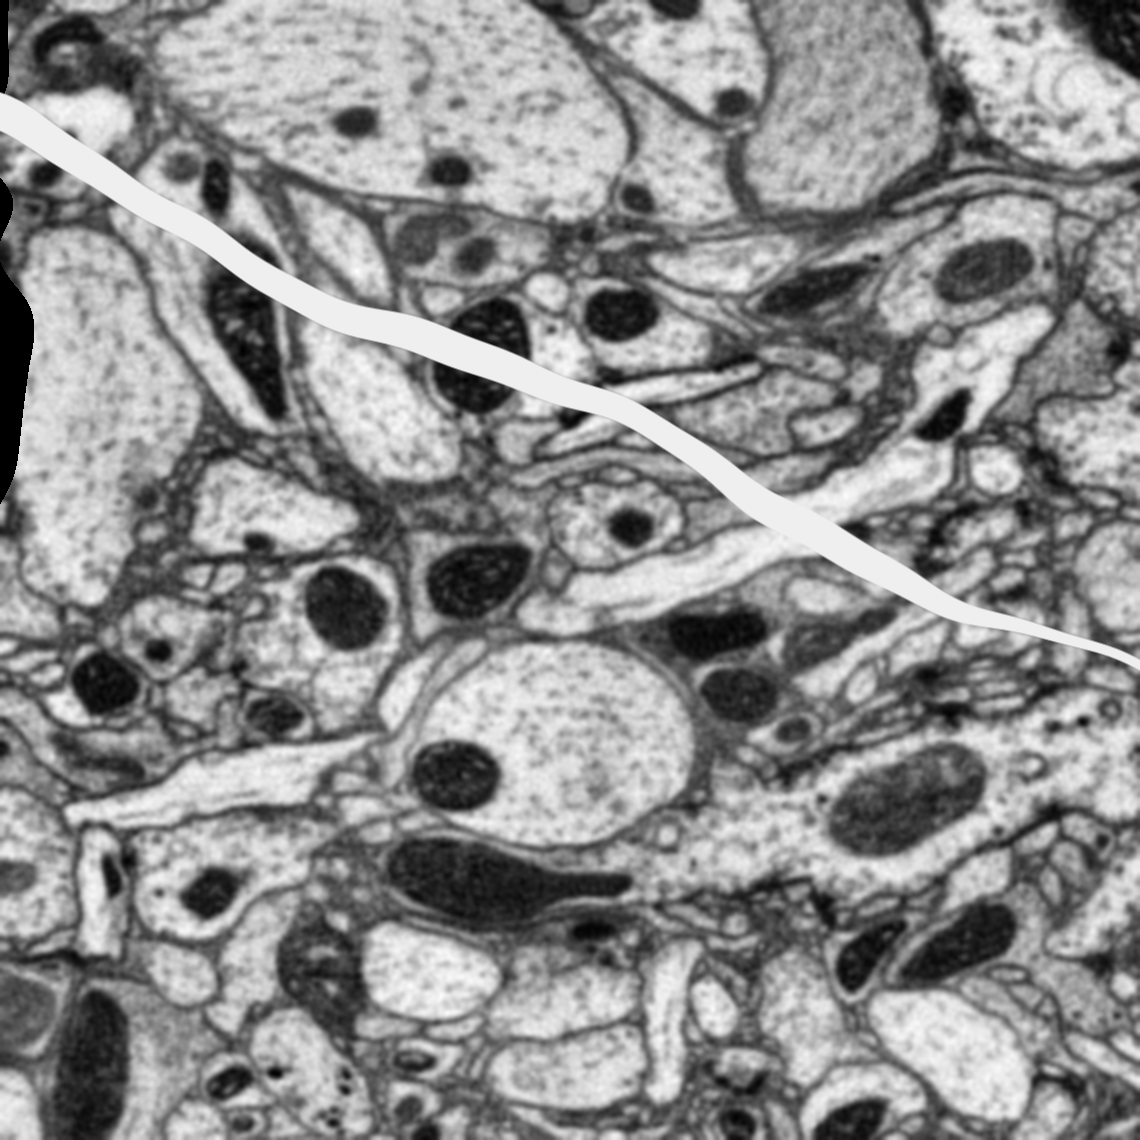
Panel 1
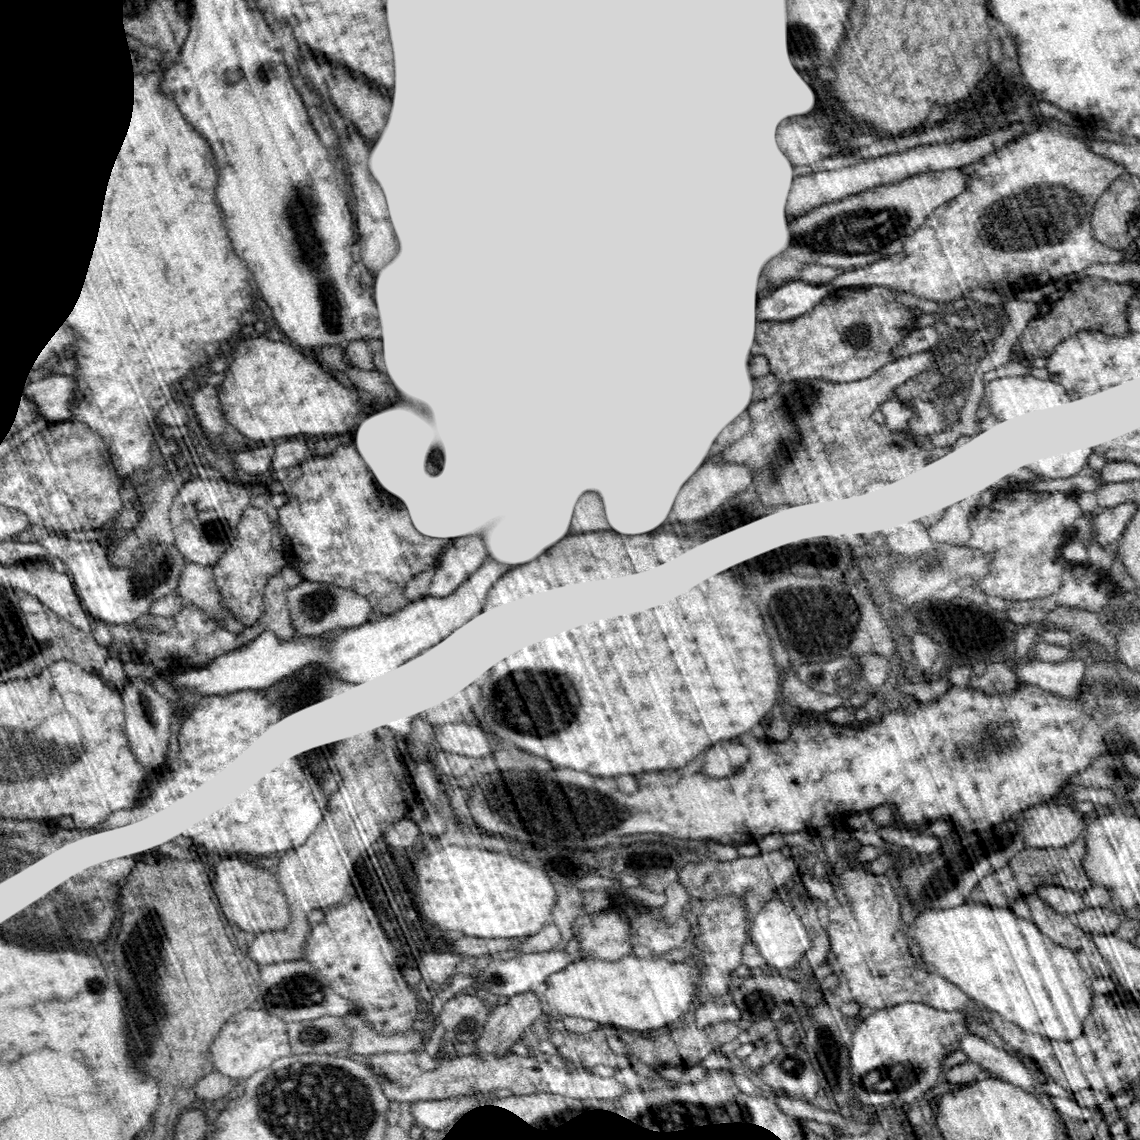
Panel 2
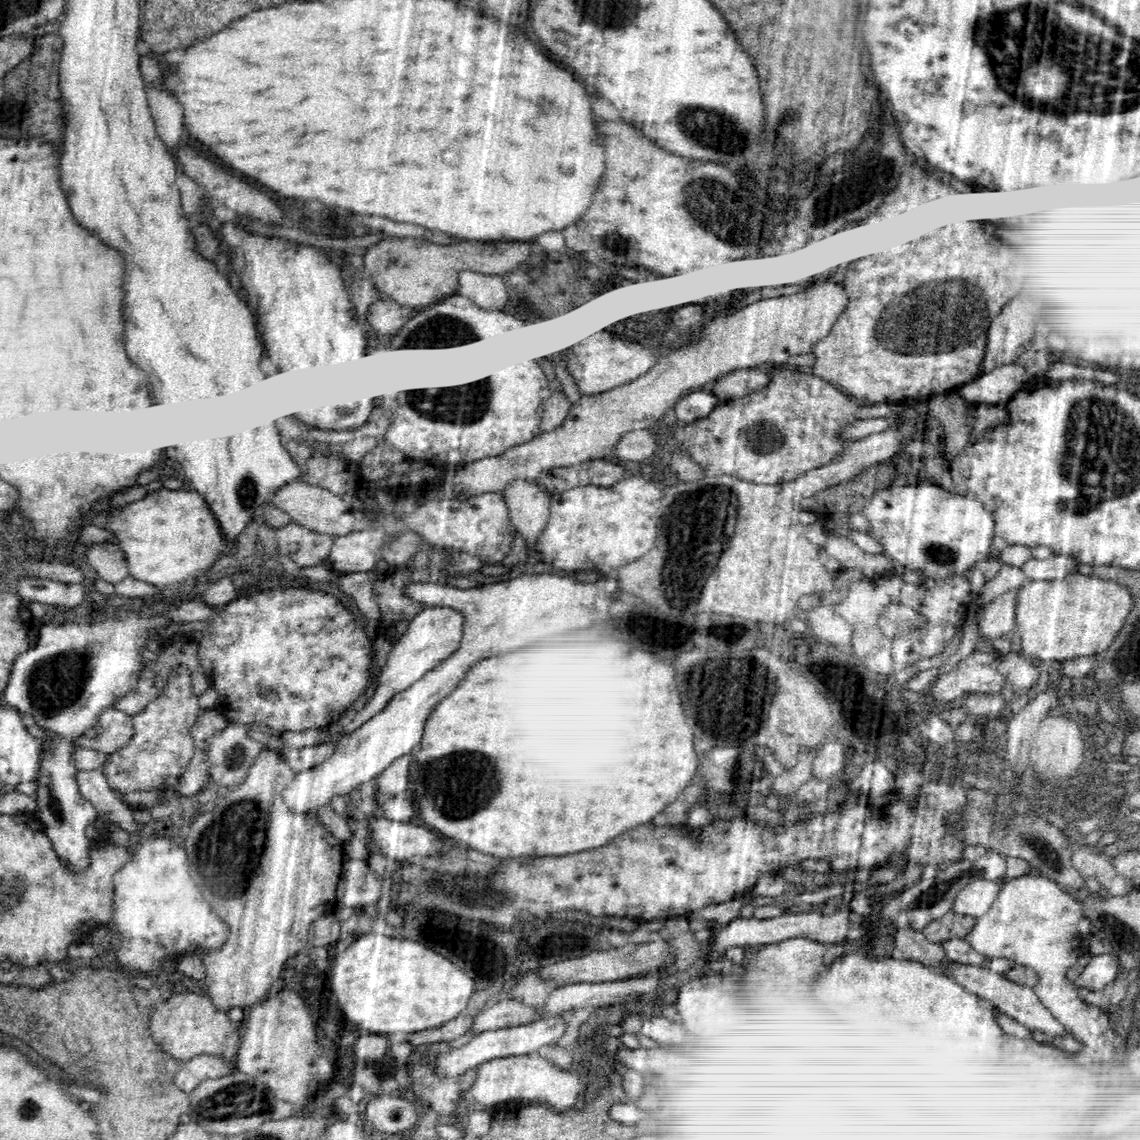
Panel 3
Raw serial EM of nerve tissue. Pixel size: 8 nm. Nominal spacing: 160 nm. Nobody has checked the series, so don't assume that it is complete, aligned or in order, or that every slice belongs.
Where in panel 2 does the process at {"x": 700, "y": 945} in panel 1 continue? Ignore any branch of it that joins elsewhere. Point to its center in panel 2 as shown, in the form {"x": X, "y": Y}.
{"x": 722, "y": 926}

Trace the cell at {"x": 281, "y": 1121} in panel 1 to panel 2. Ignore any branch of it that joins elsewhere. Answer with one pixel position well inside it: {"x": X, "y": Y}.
{"x": 364, "y": 1041}

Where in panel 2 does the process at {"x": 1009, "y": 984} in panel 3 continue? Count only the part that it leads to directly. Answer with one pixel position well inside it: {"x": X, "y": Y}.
{"x": 1135, "y": 970}

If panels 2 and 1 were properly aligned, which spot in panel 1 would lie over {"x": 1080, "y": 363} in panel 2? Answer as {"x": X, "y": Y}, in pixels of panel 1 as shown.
{"x": 1041, "y": 425}

